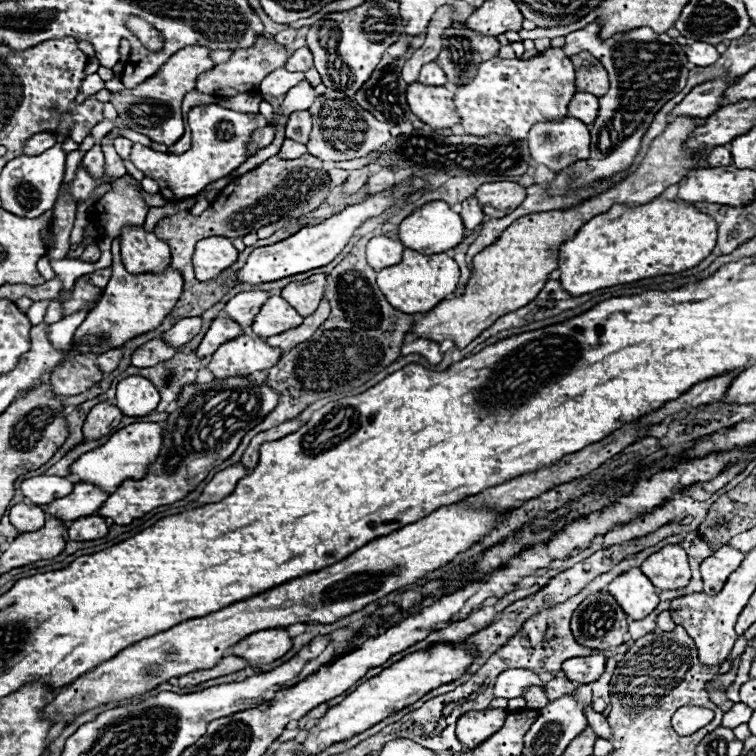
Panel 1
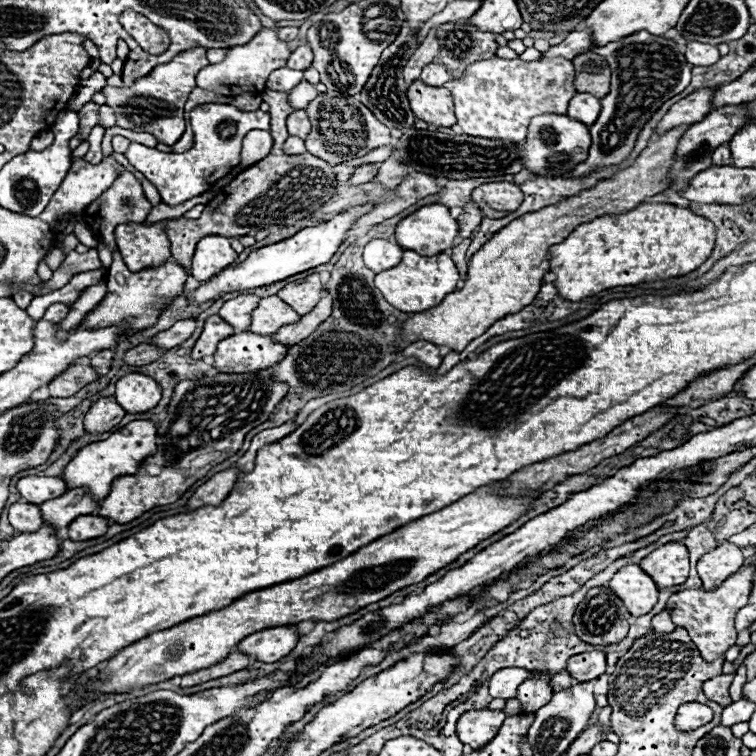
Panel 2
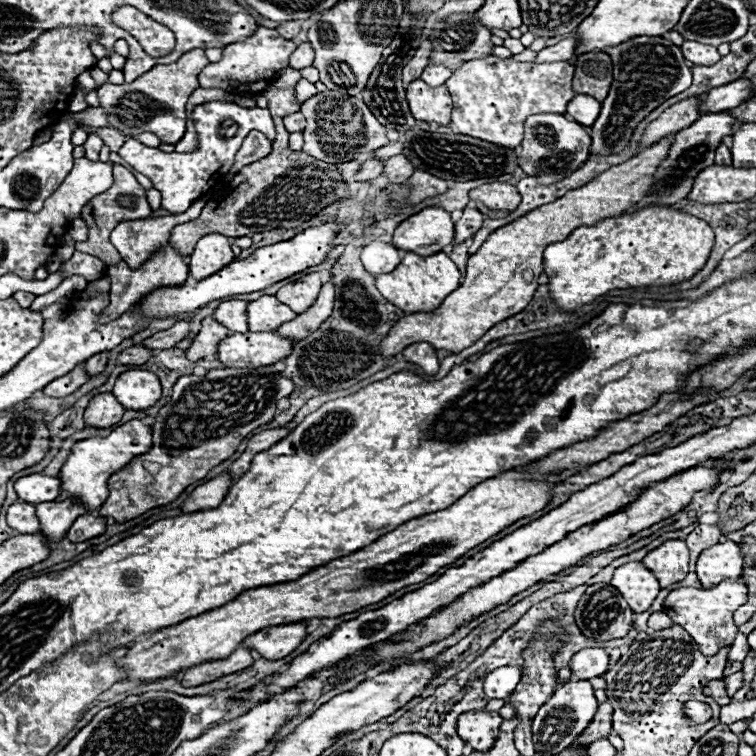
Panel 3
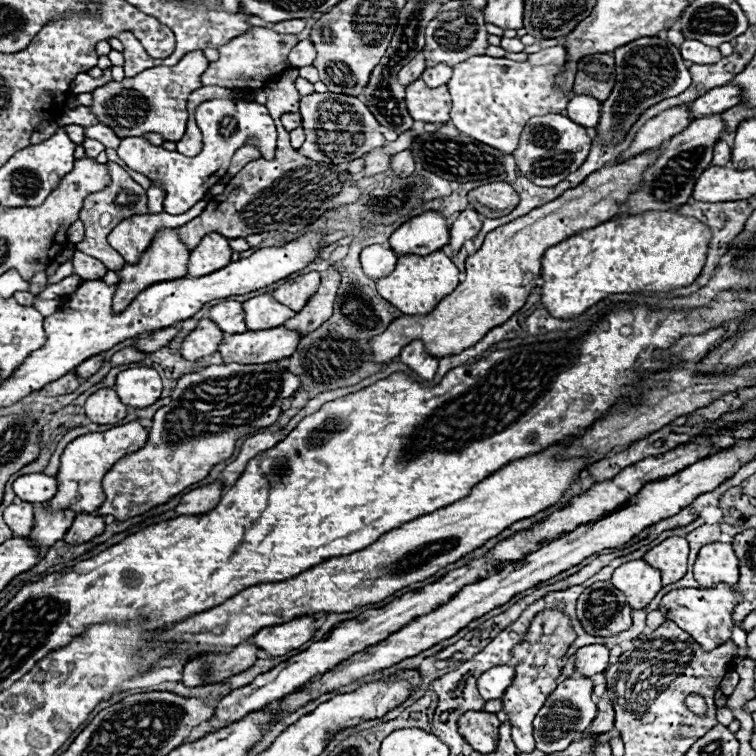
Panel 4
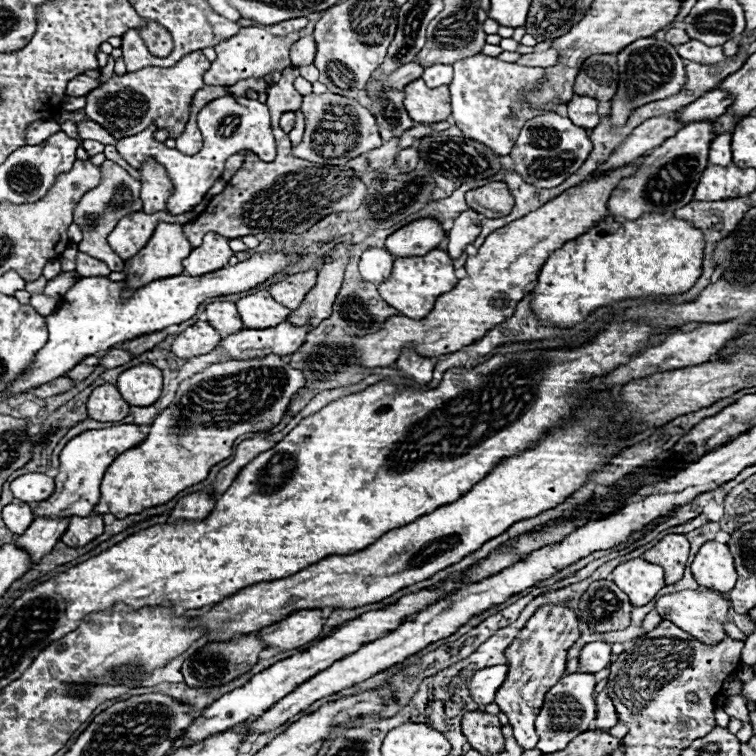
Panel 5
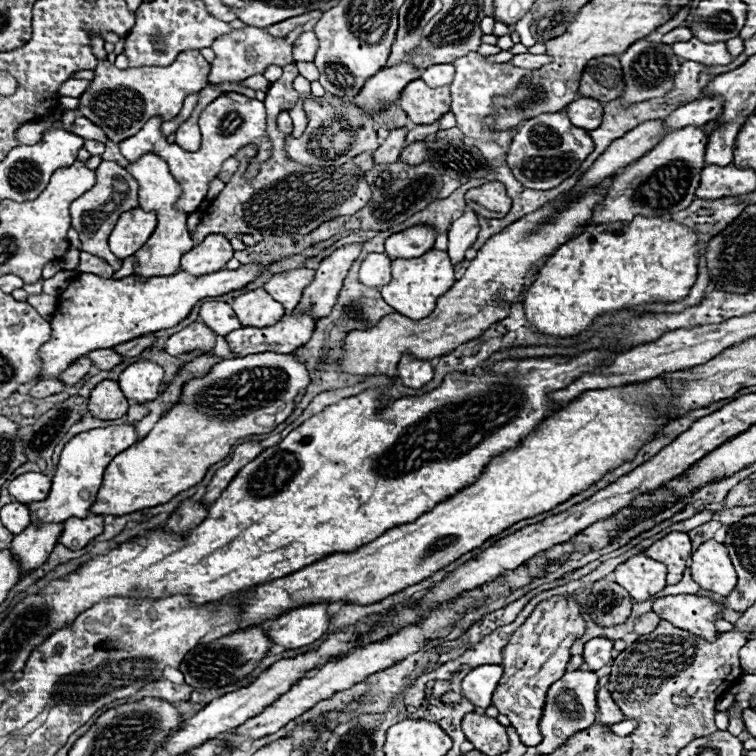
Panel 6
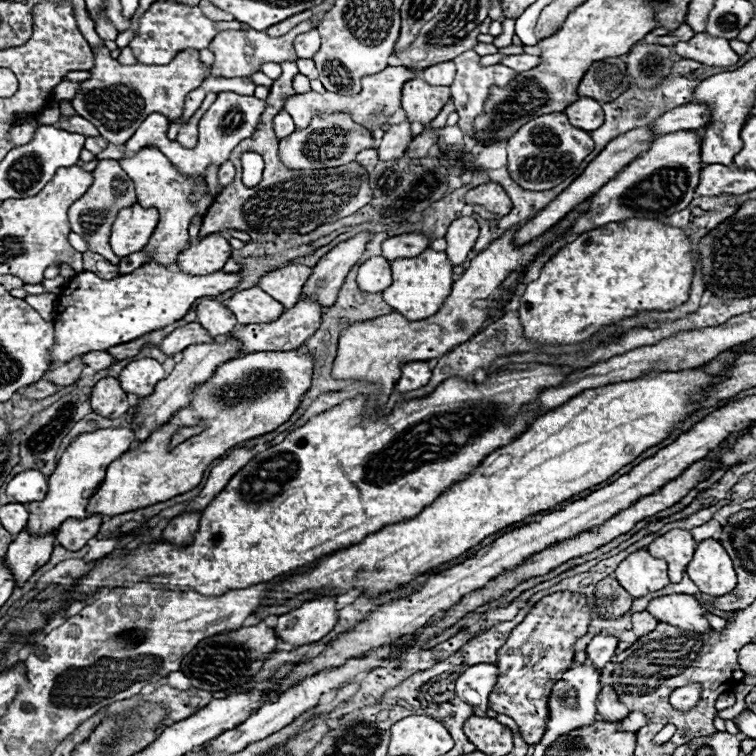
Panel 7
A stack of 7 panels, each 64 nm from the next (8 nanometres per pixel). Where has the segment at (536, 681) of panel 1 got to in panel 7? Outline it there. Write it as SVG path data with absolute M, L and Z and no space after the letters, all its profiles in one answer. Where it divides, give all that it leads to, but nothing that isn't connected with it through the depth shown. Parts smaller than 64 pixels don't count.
M476 664L470 666L458 680L456 680L456 694L462 698L466 704L478 710L488 710L488 696L496 684L494 672L498 668L494 664Z

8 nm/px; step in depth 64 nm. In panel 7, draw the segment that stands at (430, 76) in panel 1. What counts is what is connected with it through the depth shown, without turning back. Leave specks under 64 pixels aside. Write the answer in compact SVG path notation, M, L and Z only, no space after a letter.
M442 62L442 64L434 64L430 68L426 68L420 74L430 86L450 86L454 82L456 76L456 66L452 62Z

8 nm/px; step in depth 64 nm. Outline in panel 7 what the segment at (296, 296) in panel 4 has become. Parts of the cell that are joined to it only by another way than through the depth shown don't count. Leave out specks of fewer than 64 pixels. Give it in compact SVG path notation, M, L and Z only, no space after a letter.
M290 264L266 274L258 286L270 296L274 296L274 300L278 300L284 308L292 308L300 300L302 286L310 278L310 272L312 268L308 266Z

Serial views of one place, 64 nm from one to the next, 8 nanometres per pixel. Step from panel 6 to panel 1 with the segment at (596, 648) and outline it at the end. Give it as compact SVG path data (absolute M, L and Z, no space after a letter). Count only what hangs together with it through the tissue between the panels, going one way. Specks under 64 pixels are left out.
M594 654L594 656L578 656L578 658L570 658L562 664L562 672L566 674L566 678L570 682L576 684L588 684L600 678L600 674L604 672L604 664L606 658L602 654Z

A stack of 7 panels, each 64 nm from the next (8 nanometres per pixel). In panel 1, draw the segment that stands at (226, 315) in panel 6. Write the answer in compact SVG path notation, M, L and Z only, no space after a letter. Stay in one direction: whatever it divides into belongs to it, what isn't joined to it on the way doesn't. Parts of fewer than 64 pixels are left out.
M250 290L236 294L224 308L224 314L228 314L232 320L236 320L240 326L250 326L254 322L256 312L262 308L262 304L272 296L272 292L264 290Z

